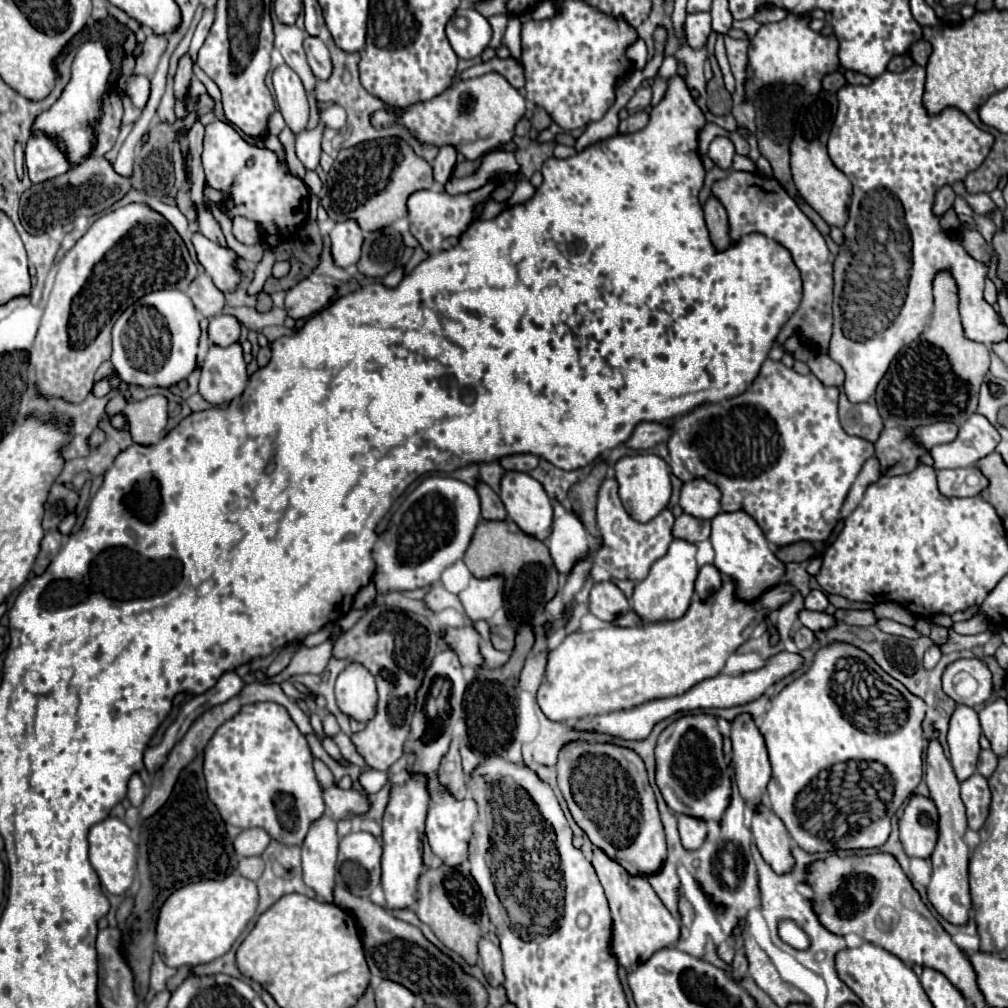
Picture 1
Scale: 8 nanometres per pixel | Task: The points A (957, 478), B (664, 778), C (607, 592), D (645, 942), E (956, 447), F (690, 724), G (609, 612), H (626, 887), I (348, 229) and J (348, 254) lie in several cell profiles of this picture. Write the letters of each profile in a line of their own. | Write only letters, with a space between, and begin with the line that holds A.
A
B F
C G
D H
E
I J

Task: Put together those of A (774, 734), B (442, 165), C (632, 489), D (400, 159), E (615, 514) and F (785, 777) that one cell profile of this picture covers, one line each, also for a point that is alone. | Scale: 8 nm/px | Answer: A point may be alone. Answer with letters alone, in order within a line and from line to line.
A F
B
C
D
E

